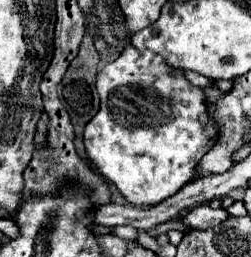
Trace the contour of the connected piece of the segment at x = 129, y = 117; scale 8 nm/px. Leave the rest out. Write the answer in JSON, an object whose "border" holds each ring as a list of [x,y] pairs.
{"border":[[[127,46],[115,62],[97,74],[97,92],[101,96],[101,108],[85,126],[85,150],[99,172],[117,186],[129,204],[155,206],[193,180],[195,166],[217,136],[217,124],[207,112],[201,88],[187,82],[179,70],[171,68],[159,54]]]}

